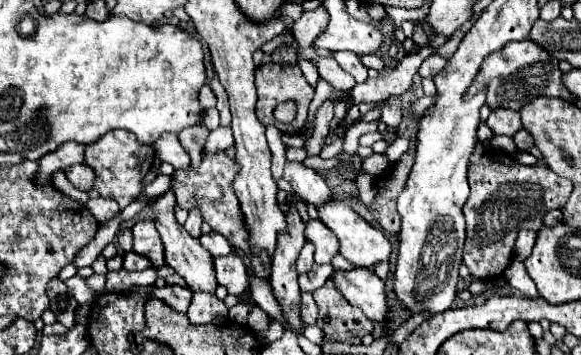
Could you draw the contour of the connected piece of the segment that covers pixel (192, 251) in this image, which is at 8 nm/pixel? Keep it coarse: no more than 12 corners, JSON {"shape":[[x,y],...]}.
{"shape":[[169,189],[151,209],[171,265],[193,293],[215,293],[213,257],[175,221]]}

